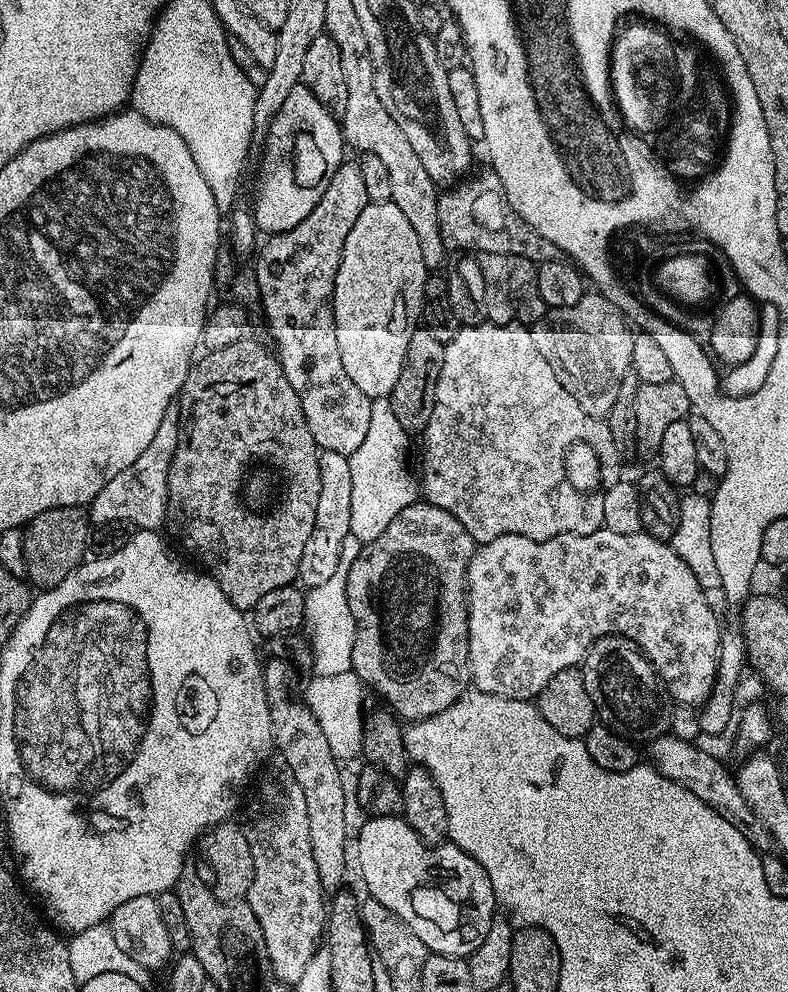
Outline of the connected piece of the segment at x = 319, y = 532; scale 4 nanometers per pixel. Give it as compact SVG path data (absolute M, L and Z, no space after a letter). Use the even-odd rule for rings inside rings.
M333 452L320 453L322 491L318 493L318 514L314 514L314 530L302 549L302 562L298 562L298 580L305 589L312 589L329 581L338 569L342 542L350 533L350 462L348 457Z

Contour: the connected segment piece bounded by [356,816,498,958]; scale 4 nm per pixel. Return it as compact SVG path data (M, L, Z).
M376 816L376 824L367 819L356 840L360 843L360 864L364 864L358 876L368 887L367 895L408 923L429 953L467 958L482 946L486 930L498 916L496 895L486 870L444 872L444 868L420 868L416 856L429 845L417 835L412 840L380 840L380 816Z

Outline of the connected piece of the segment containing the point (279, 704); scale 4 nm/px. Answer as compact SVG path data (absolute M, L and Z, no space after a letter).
M268 658L263 661L264 689L270 704L270 722L274 748L286 758L302 794L306 794L306 818L310 818L310 850L314 854L314 866L318 866L318 878L325 893L331 894L341 887L344 875L350 872L350 839L345 831L345 807L343 805L342 771L335 754L318 726L318 718L308 709L303 699L292 700L288 683L288 671L282 662Z

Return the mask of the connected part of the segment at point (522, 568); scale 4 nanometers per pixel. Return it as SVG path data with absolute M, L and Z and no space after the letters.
M602 527L594 534L562 534L549 540L531 540L518 534L506 534L490 542L479 545L470 558L468 567L468 637L470 638L471 687L477 692L494 694L510 698L514 702L528 702L540 695L541 690L550 682L554 674L567 668L575 668L581 663L593 643L603 636L619 633L637 644L644 656L668 688L676 704L703 705L716 685L718 662L720 661L720 633L722 623L716 617L712 604L708 601L709 593L698 582L693 570L690 570L680 555L672 549L671 543L654 538L643 530L634 534L614 534L614 530Z

